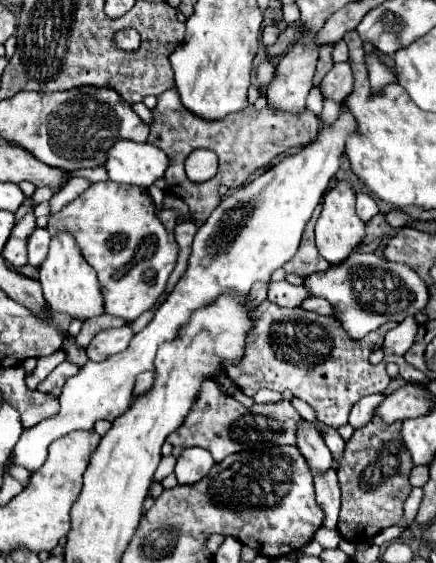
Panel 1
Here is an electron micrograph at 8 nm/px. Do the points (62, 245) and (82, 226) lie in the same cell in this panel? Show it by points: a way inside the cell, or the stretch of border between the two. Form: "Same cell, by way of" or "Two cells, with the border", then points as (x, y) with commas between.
Two cells, with the border (51, 237), (57, 236), (59, 233), (69, 233), (69, 235), (72, 235), (77, 247), (80, 249), (82, 258), (87, 260), (94, 270)

